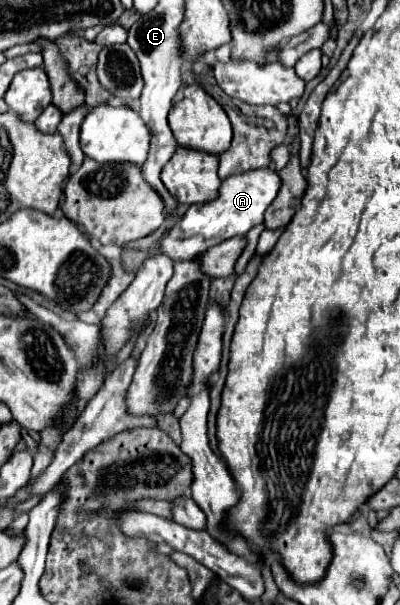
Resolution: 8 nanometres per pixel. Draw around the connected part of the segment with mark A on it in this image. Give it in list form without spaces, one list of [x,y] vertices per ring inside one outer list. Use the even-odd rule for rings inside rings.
[[[273,167],[251,169],[239,175],[231,175],[221,183],[219,197],[205,205],[191,205],[183,219],[169,231],[169,235],[161,241],[161,251],[169,255],[173,261],[193,259],[195,255],[207,251],[213,245],[219,245],[225,239],[235,235],[245,235],[251,227],[263,223],[263,213],[277,197],[281,189],[281,177]]]

